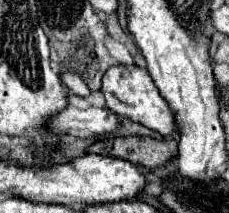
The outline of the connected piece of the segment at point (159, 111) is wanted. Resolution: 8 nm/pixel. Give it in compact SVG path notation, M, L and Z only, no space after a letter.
M117 64L117 66L109 68L109 72L103 76L101 92L105 94L107 108L117 112L119 116L141 122L143 126L147 126L147 128L163 134L163 136L171 136L171 132L175 130L169 104L161 98L157 86L153 84L153 78L149 76L149 72L145 68L139 68L135 64L129 64L129 66Z

